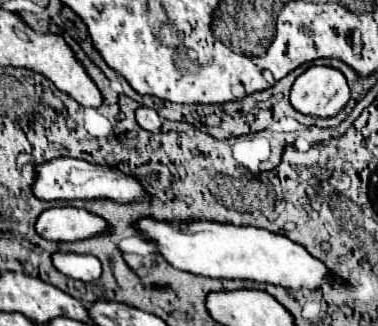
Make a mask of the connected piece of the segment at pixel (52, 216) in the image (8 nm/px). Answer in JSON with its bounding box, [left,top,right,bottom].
[35,206,107,240]

